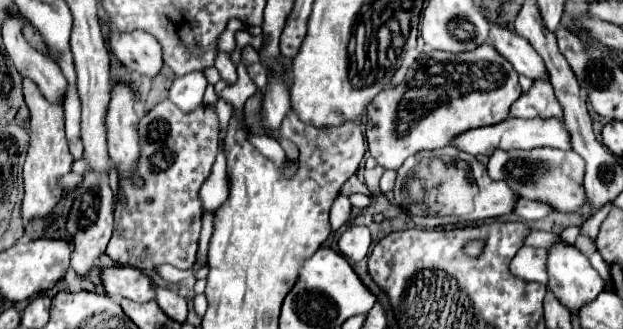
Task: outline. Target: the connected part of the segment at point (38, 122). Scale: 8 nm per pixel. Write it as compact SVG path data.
M24 81L24 99L30 109L30 147L24 161L24 199L22 199L22 219L46 219L54 207L60 203L64 187L60 185L60 177L70 173L72 155L68 151L68 143L64 137L64 111L60 105L48 103L48 99L40 93L40 89L32 81Z

